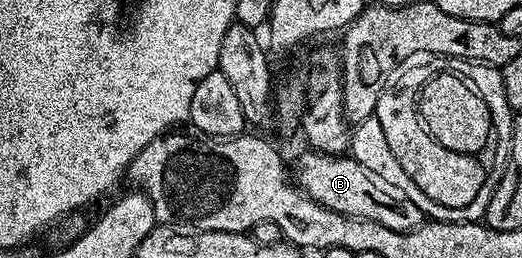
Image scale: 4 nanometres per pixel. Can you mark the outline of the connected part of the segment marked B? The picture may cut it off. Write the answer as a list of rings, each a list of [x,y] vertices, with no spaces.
[[[307,152],[294,166],[294,181],[305,194],[310,195],[318,204],[346,216],[358,216],[362,220],[374,220],[374,224],[383,224],[394,228],[394,232],[410,232],[423,226],[426,219],[418,204],[403,198],[398,191],[390,188],[378,176],[373,176],[367,168],[362,168],[358,160],[351,156],[337,156]]]

